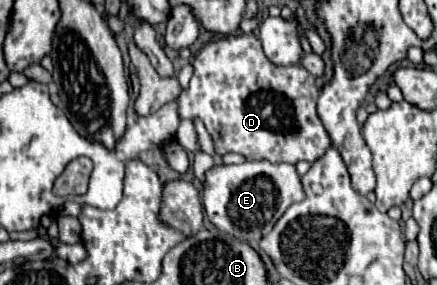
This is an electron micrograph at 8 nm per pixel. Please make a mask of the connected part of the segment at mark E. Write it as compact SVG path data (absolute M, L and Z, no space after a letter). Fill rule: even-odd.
M267 160L243 164L217 164L205 172L203 208L211 224L243 242L259 242L293 204L305 198L299 174L293 164L271 164Z

